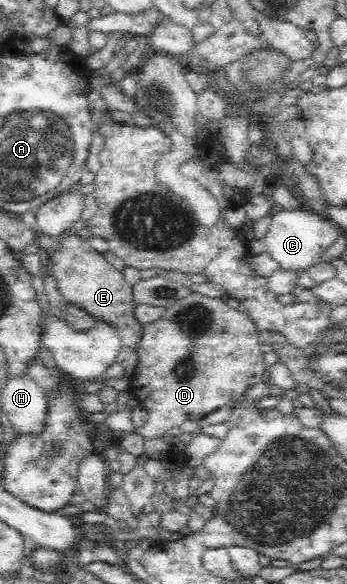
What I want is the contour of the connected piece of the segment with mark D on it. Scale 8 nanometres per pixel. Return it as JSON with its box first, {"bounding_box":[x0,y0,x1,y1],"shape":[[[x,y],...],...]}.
{"bounding_box":[130,291,266,457],"shape":[[[190,291],[186,297],[176,299],[173,305],[168,306],[160,319],[144,327],[144,337],[138,345],[137,375],[130,381],[130,389],[139,405],[148,412],[145,423],[136,429],[144,438],[148,457],[159,457],[170,448],[166,436],[173,426],[180,426],[188,419],[200,421],[210,410],[234,396],[244,394],[246,389],[260,382],[266,370],[264,353],[260,351],[262,343],[258,340],[259,331],[245,313],[228,307],[225,302],[225,298],[212,299]]]}

